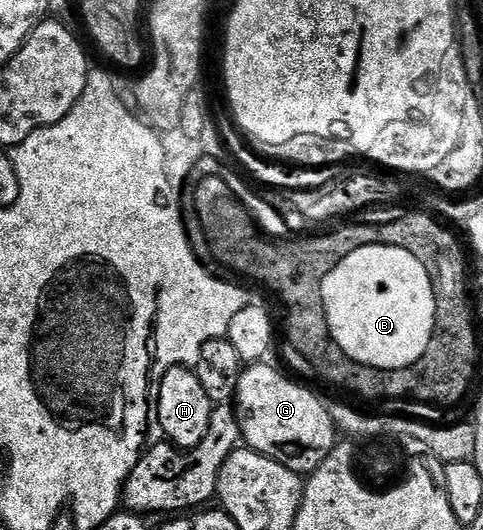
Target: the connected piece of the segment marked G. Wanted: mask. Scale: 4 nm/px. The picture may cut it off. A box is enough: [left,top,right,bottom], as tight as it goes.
[236,365,334,476]

